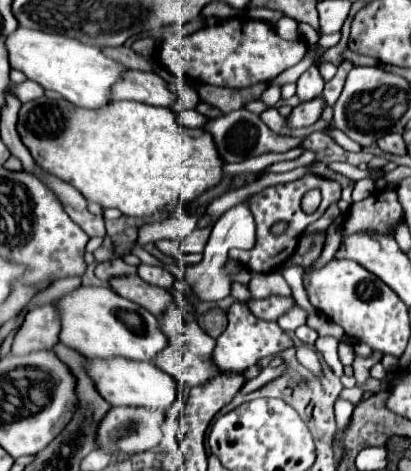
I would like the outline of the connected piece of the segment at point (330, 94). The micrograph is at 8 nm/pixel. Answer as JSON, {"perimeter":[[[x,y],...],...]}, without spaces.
{"perimeter":[[[341,62],[339,64],[339,70],[337,70],[337,74],[329,80],[329,82],[325,82],[325,88],[323,88],[323,98],[327,100],[327,104],[329,106],[335,106],[335,102],[337,102],[337,98],[339,98],[339,94],[341,94],[341,88],[343,88],[343,84],[345,84],[345,78],[347,78],[347,74],[349,74],[349,70],[351,70],[351,62]]]}

